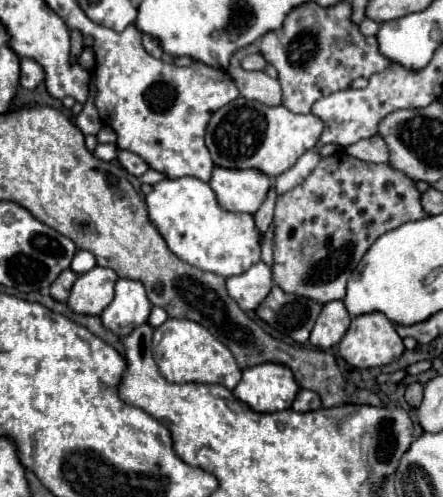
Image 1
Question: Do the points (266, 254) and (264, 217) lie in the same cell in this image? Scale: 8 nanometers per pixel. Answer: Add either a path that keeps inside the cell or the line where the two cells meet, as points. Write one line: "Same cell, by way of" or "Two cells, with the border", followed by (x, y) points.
Two cells, with the border (262, 243), (265, 234), (267, 233), (267, 230), (269, 230), (270, 227), (272, 227)

